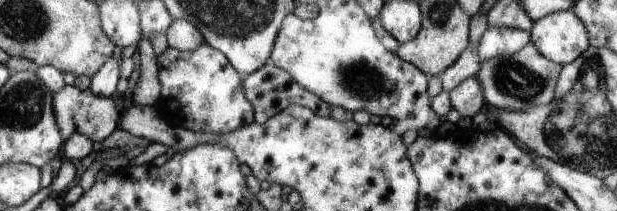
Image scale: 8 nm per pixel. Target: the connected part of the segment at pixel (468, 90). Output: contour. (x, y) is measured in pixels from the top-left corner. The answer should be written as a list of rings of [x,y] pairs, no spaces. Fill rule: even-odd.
[[[466,78],[460,82],[456,88],[448,92],[452,108],[454,108],[462,118],[473,118],[484,106],[483,88],[480,86],[478,78]]]

